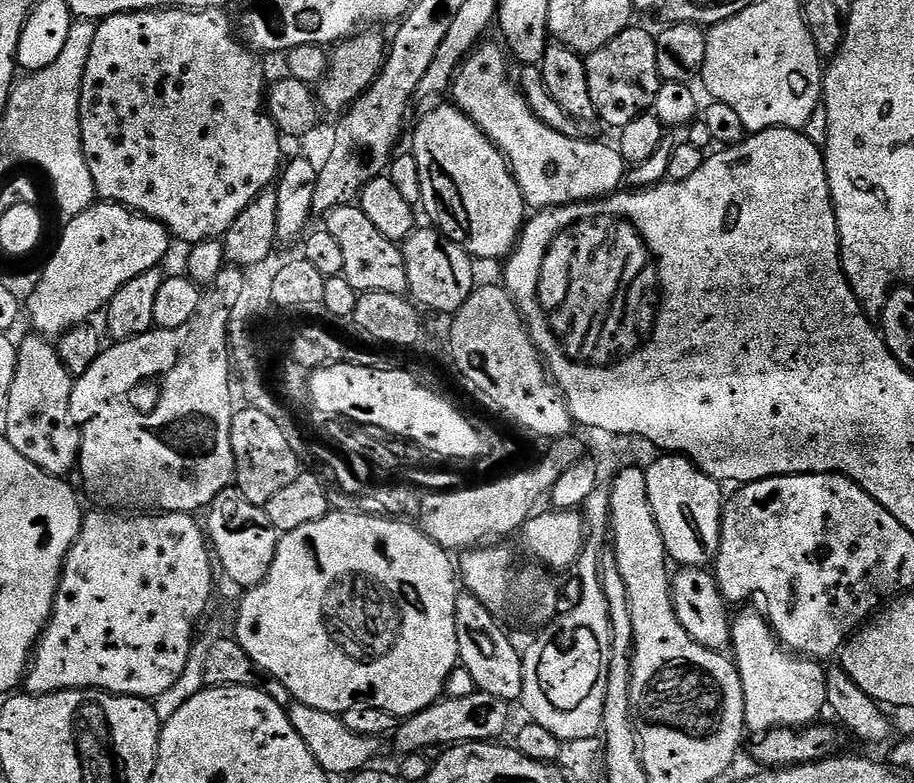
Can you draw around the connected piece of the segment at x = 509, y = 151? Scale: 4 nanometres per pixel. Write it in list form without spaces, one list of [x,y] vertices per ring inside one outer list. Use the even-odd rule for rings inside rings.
[[[481,43],[460,65],[450,96],[500,149],[522,190],[525,205],[532,210],[551,210],[613,195],[626,180],[626,161],[619,147],[566,138],[566,134],[550,130],[533,114],[519,83],[508,73],[505,49],[499,43],[488,43]]]

